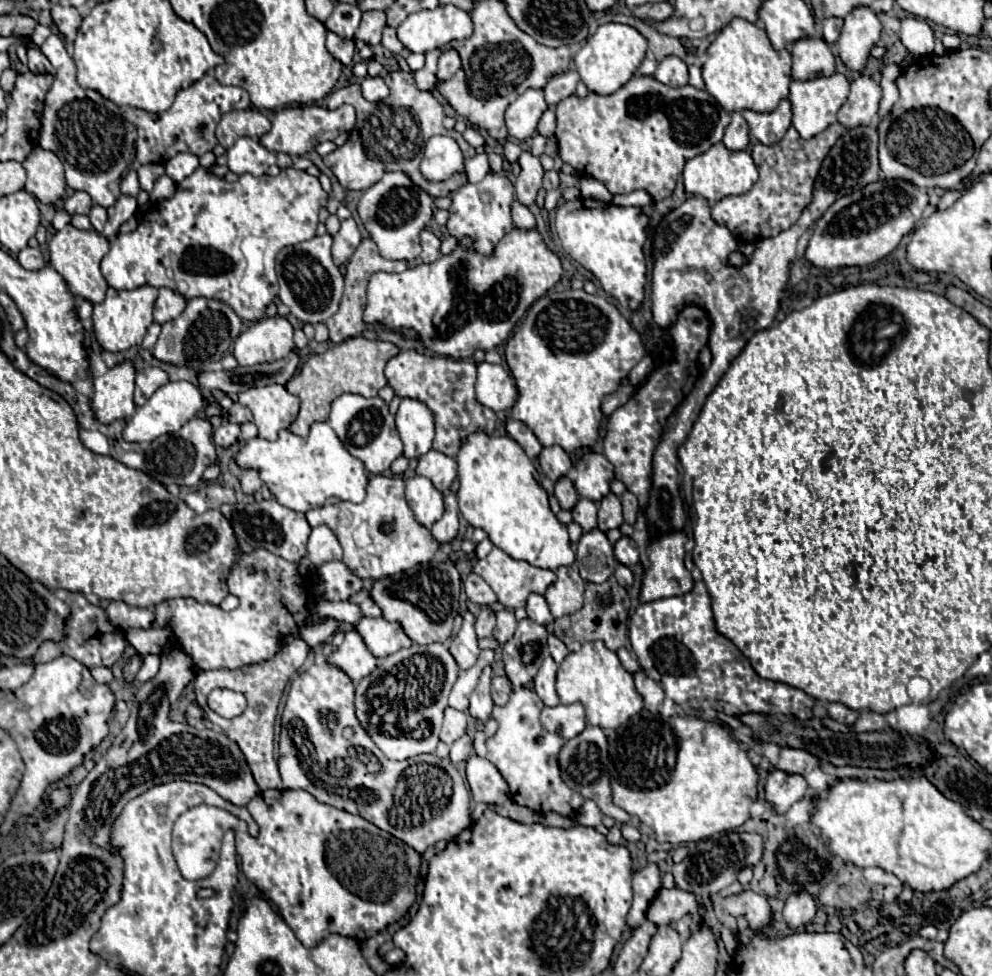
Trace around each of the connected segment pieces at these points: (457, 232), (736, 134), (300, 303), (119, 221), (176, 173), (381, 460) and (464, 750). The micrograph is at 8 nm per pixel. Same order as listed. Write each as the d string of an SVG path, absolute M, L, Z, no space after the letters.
M489 171L481 183L477 185L465 183L453 193L447 231L455 239L463 239L463 237L475 239L471 247L475 247L475 251L479 251L481 255L491 255L491 251L495 249L495 243L499 243L499 239L503 239L503 235L507 235L513 229L513 221L511 221L513 201L515 201L515 187L509 181L509 177Z
M733 113L731 123L727 125L727 131L723 135L723 145L731 151L743 151L749 147L749 143L751 143L751 137L749 137L745 119L741 117L741 113Z
M325 233L323 237L313 237L293 247L285 247L277 255L279 299L301 323L323 323L339 309L343 295L343 275L331 259L331 241L331 235Z
M121 195L117 199L117 203L113 207L107 209L109 211L109 219L105 223L105 229L101 231L101 235L107 239L107 241L113 241L115 235L119 233L119 227L131 219L137 211L137 201L133 197L127 197L127 195Z
M179 153L173 159L169 159L165 163L165 171L167 175L175 181L181 183L187 175L191 175L195 169L199 167L199 159L193 153Z
M345 393L337 397L331 405L331 417L327 421L331 429L339 435L343 447L363 461L363 467L367 473L379 475L389 469L389 465L403 453L403 443L399 439L399 433L395 429L395 417L389 413L387 403L379 397L361 397Z
M463 735L461 739L457 739L451 745L451 761L453 761L453 765L457 765L461 761L467 761L471 755L473 755L473 741L467 735Z

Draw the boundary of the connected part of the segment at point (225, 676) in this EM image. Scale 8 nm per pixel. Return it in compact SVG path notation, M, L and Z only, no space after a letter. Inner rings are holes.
M287 639L287 643L283 643L283 651L279 651L279 655L275 655L275 659L267 659L267 661L255 663L251 667L239 667L235 671L197 671L197 677L195 677L197 703L203 707L209 721L219 725L231 737L231 741L235 741L239 745L239 749L243 751L243 755L247 759L247 765L251 767L251 773L253 773L253 779L255 779L259 791L283 789L281 777L277 771L277 763L273 759L273 723L275 723L281 693L283 693L289 677L303 665L305 657L307 657L307 643L303 643L303 639ZM215 687L225 687L225 689L243 693L247 699L247 709L239 717L233 717L233 719L215 715L207 707L207 695Z

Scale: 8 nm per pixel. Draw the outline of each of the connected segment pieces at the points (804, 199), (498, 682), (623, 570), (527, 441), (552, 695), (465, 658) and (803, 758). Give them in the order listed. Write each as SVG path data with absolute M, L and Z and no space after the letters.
M833 123L817 137L805 141L791 127L785 137L771 147L755 143L751 149L751 157L755 159L755 165L759 169L759 181L745 195L731 195L717 201L711 209L713 221L727 227L739 243L753 243L765 237L775 237L777 233L791 227L799 219L801 211L811 203L813 181L819 173L823 159L841 137L841 133L843 127L839 123Z
M493 677L491 683L491 697L495 705L505 705L511 695L511 683L507 677Z
M617 565L617 569L615 569L615 579L617 579L617 581L619 581L619 585L621 585L621 587L625 587L625 589L629 589L629 587L633 585L633 573L631 573L631 569L629 569L629 567Z
M509 419L507 433L525 449L525 453L527 453L529 459L537 459L539 457L539 451L543 449L543 445L539 443L539 439L535 437L535 433L525 423Z
M547 657L543 661L543 667L539 667L533 683L535 683L535 693L541 697L541 701L549 707L559 705L559 695L555 691L555 673L557 673L557 663Z
M467 611L463 615L463 627L459 631L459 635L449 643L449 651L453 655L453 659L457 661L459 669L467 669L475 665L475 659L479 657L479 647L477 647L477 635L473 629L475 617Z
M781 749L779 753L779 761L773 765L773 769L779 769L779 771L787 771L791 775L809 775L815 767L819 765L819 761L809 755L807 751L801 751L801 749Z

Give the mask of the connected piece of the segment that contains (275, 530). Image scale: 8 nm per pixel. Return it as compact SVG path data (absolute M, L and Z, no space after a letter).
M275 499L259 501L259 503L253 501L253 503L245 503L245 505L243 503L223 505L221 513L231 523L235 535L253 547L263 547L263 549L283 557L289 563L297 563L307 555L307 539L309 539L311 527L309 527L305 515L283 507Z

